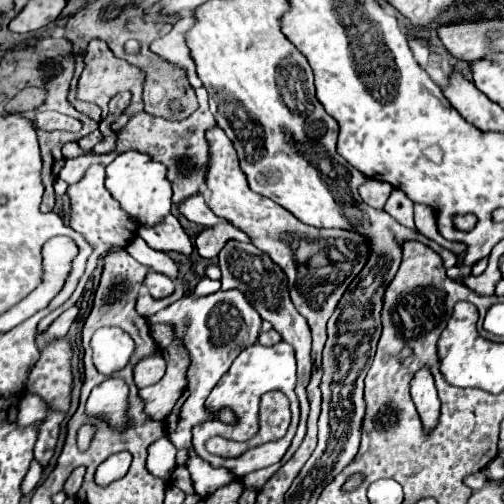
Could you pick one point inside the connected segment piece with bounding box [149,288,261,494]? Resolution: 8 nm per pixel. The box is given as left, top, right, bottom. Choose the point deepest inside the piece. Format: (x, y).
(220, 325)

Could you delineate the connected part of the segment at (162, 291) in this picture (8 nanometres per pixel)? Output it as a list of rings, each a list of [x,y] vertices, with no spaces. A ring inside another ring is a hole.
[[[149,272],[149,276],[145,278],[145,286],[149,288],[149,294],[153,298],[167,298],[175,292],[175,282],[165,276],[165,274],[159,274],[159,272]]]

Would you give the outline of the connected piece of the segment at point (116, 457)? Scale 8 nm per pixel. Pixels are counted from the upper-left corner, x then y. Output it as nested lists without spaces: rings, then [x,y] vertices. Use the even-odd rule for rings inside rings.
[[[117,452],[113,456],[109,456],[105,462],[99,464],[97,472],[95,472],[95,482],[99,486],[107,486],[113,480],[119,480],[127,474],[131,464],[131,454],[129,452]]]

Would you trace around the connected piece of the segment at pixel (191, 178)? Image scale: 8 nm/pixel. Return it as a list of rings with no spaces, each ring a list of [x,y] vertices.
[[[203,86],[197,88],[199,92],[199,108],[185,120],[165,120],[165,118],[153,118],[147,112],[135,114],[129,124],[117,134],[117,146],[113,152],[109,154],[83,154],[75,160],[67,160],[59,178],[65,180],[69,186],[77,184],[77,180],[83,178],[85,170],[91,164],[111,164],[121,152],[125,150],[137,150],[143,154],[149,154],[155,162],[161,162],[167,166],[167,180],[175,186],[175,196],[173,196],[173,204],[179,206],[179,202],[187,200],[189,196],[197,194],[199,188],[205,184],[205,172],[207,172],[207,164],[209,164],[209,142],[205,138],[205,132],[209,128],[213,128],[217,122],[213,118],[213,114],[209,112],[209,102],[207,102],[207,90]]]

